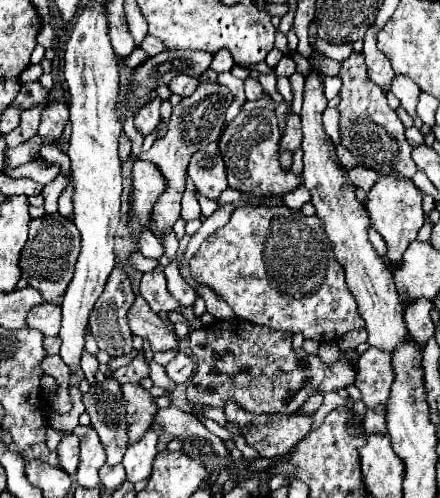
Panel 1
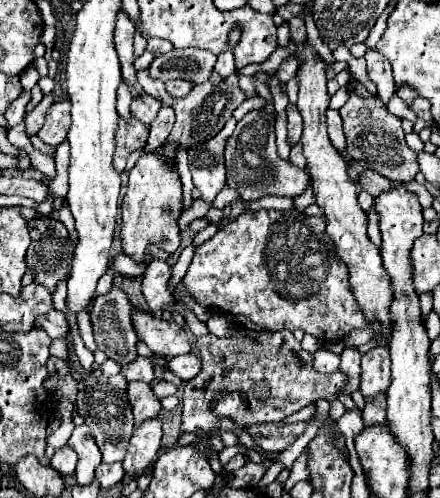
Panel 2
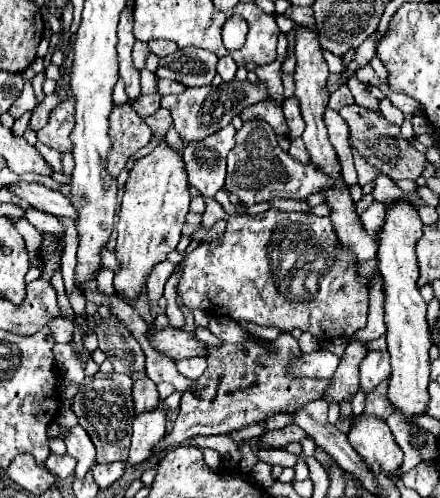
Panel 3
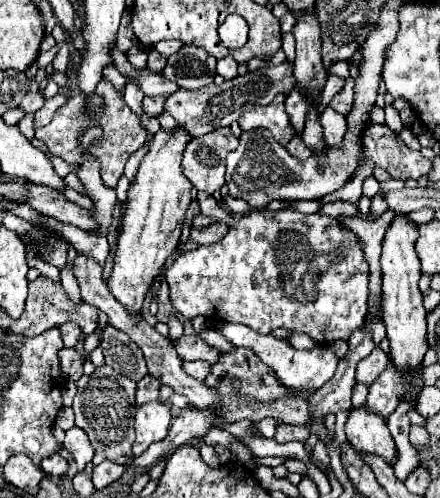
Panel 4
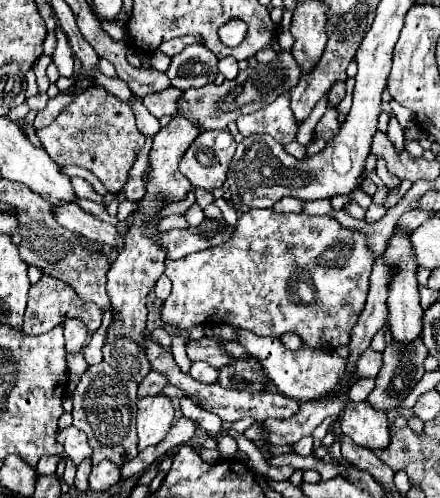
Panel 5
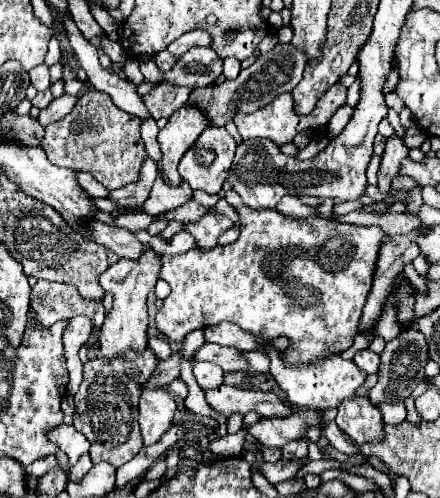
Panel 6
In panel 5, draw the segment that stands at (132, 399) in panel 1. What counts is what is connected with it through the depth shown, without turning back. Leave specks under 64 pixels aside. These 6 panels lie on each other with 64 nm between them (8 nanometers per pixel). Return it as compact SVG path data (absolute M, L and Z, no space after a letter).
M152 370L152 372L142 380L142 384L138 386L138 396L140 396L140 398L142 398L142 396L156 396L156 394L162 392L162 388L164 388L166 384L168 384L168 376Z

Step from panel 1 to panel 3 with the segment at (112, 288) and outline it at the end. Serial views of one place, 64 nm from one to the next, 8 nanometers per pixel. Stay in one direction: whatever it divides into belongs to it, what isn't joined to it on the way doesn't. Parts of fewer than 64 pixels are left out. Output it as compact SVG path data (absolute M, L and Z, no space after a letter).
M108 306L98 308L100 324L96 326L100 350L106 354L106 360L114 366L114 372L132 374L144 370L144 352L134 336L122 328L120 320L114 318Z

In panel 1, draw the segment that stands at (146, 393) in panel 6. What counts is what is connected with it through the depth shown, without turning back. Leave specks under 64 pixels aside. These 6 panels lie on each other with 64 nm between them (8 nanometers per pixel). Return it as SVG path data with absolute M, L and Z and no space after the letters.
M150 428L144 434L144 438L140 438L136 444L128 446L124 460L122 460L122 466L124 466L130 482L140 482L140 480L150 478L152 462L158 454L156 444L158 444L158 434Z

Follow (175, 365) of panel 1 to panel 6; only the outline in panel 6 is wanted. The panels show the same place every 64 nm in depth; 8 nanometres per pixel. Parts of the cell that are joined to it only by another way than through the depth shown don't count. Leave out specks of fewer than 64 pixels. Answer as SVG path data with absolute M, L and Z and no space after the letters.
M196 362L194 364L194 376L202 390L206 388L218 388L224 382L224 370L212 362Z

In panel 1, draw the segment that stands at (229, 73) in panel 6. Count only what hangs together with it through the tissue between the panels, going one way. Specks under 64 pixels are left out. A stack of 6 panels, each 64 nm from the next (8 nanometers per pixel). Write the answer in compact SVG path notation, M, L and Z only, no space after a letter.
M228 50L216 52L216 54L214 54L214 60L212 60L212 64L210 64L210 68L212 68L214 72L218 72L218 74L230 72L232 66L234 66L234 60L232 60L232 56L230 56Z

